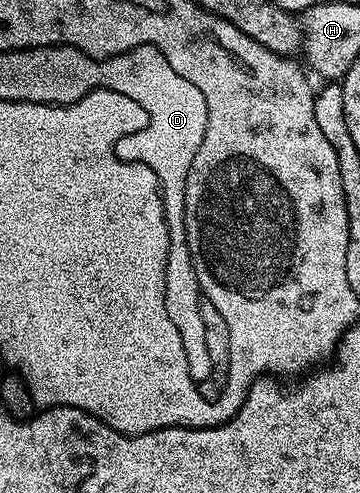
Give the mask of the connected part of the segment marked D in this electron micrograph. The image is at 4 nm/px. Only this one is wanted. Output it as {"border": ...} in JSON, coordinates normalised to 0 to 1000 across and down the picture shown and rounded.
{"border":[[[150,91],[139,103],[139,128],[167,128],[167,156],[183,152],[183,213],[197,213],[219,197],[261,181],[333,185],[333,193],[361,193],[400,225],[411,225],[411,258],[333,282],[317,292],[317,312],[336,327],[400,331],[422,339],[450,389],[456,436],[467,452],[467,542],[456,550],[456,623],[489,680],[500,680],[500,704],[522,734],[522,761],[539,773],[581,769],[589,761],[592,714],[575,710],[558,621],[564,598],[550,584],[544,542],[533,542],[533,509],[517,489],[511,460],[511,379],[522,371],[522,347],[533,347],[533,323],[567,290],[567,266],[578,258],[578,209],[544,168],[522,168],[511,152],[489,152],[467,120],[433,95],[392,91],[319,116],[275,120],[225,108],[194,91]]]}

